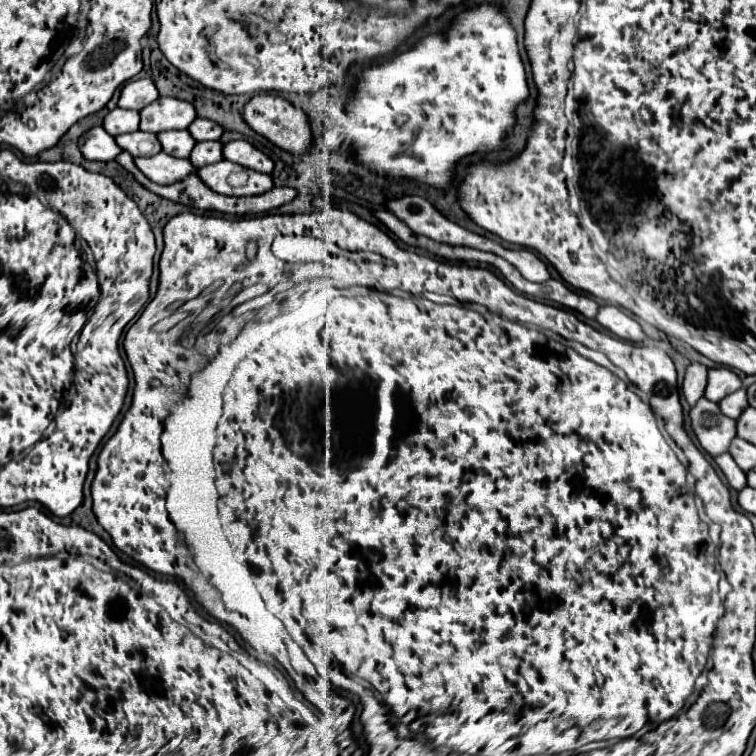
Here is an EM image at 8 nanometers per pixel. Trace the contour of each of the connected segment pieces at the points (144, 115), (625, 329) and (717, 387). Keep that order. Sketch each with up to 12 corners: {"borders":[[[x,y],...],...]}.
{"borders":[[[159,98],[141,112],[139,128],[159,134],[185,130],[195,118],[189,102]],[[601,306],[595,320],[621,340],[645,338],[619,306]],[[729,368],[709,370],[703,396],[719,402],[739,388]]]}

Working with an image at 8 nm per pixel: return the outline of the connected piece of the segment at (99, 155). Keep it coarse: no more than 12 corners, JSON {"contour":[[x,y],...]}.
{"contour":[[101,126],[87,130],[79,150],[87,160],[115,160],[121,152]]}

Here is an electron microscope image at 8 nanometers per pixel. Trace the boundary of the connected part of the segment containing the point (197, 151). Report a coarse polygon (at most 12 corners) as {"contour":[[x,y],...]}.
{"contour":[[197,142],[189,160],[197,168],[223,160],[221,142]]}

